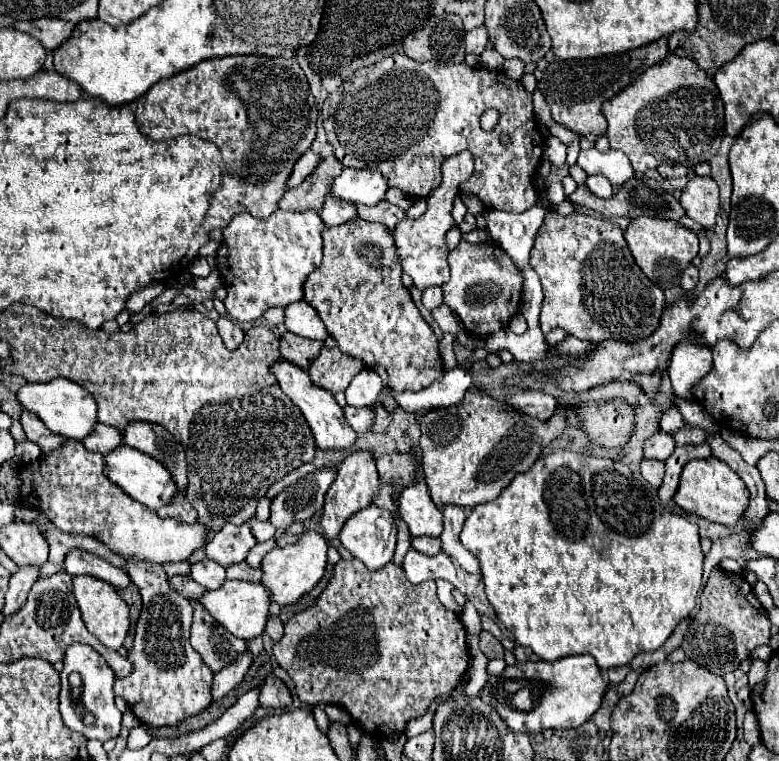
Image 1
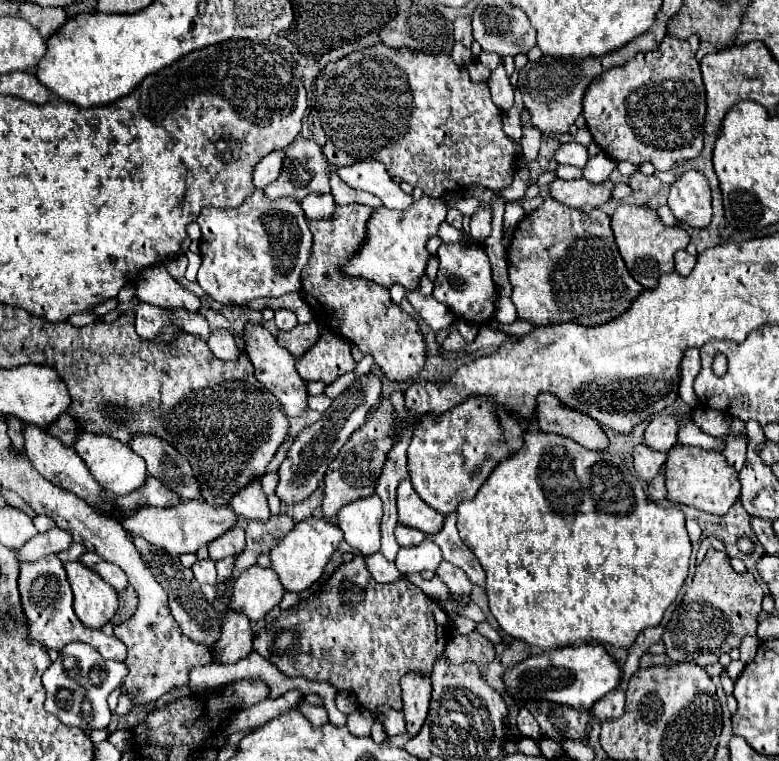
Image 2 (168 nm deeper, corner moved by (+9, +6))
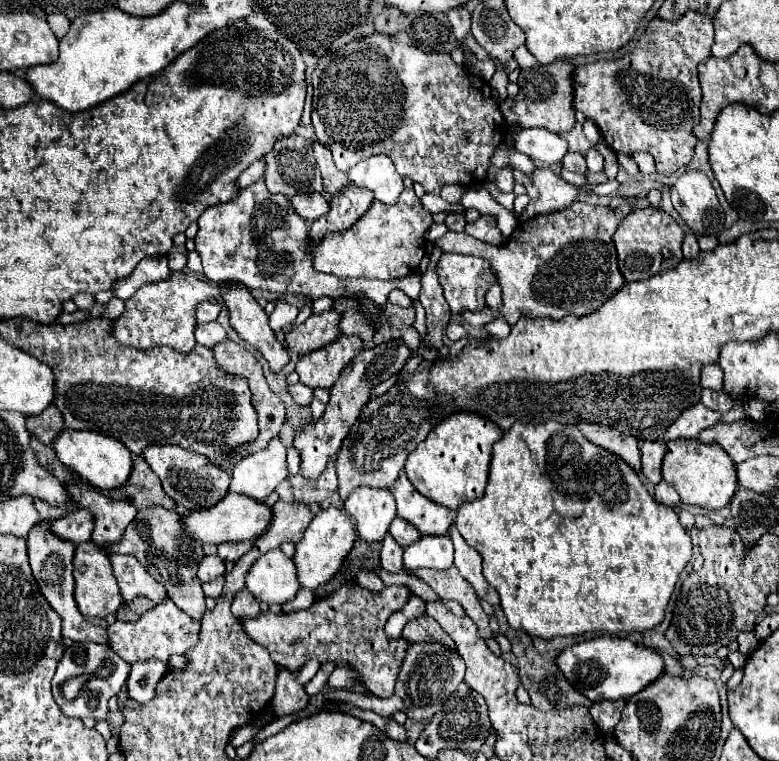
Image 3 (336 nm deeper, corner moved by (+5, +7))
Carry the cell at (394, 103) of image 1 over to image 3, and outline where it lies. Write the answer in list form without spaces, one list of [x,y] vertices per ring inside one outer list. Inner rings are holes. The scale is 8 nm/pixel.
[[[374,33],[322,57],[312,73],[312,85],[314,133],[316,139],[330,149],[340,171],[346,173],[352,165],[384,153],[392,159],[402,177],[410,177],[432,195],[438,195],[448,183],[474,187],[488,181],[492,155],[504,141],[506,123],[490,87],[456,65],[450,53],[424,53],[412,45],[406,33]]]

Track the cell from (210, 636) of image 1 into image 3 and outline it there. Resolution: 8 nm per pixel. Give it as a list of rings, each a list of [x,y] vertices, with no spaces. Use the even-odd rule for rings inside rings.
[[[164,507],[154,509],[142,509],[136,519],[126,527],[120,543],[114,543],[112,547],[104,549],[108,555],[112,553],[130,553],[134,555],[140,565],[160,583],[164,585],[168,597],[176,603],[178,609],[182,609],[190,619],[200,621],[206,605],[204,605],[204,591],[202,581],[196,577],[196,567],[202,561],[202,545],[198,541],[192,541],[180,523],[180,513],[176,511],[164,511]]]

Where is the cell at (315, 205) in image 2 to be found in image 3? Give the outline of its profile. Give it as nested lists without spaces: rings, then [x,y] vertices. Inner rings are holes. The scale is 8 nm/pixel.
[[[308,193],[308,195],[296,195],[290,199],[292,207],[300,217],[304,217],[308,223],[316,221],[318,217],[328,213],[328,199],[322,193]]]

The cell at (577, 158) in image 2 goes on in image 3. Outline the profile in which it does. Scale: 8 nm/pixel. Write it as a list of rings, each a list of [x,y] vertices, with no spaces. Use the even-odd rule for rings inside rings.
[[[522,129],[518,133],[512,133],[512,139],[516,151],[548,165],[560,163],[560,159],[564,159],[564,155],[568,153],[568,141],[546,129]]]

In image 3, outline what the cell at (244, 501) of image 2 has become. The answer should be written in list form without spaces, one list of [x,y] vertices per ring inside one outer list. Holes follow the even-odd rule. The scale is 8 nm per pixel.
[[[274,437],[264,451],[240,459],[234,465],[232,475],[232,493],[240,493],[264,503],[276,485],[288,477],[284,445],[278,441],[278,437]]]

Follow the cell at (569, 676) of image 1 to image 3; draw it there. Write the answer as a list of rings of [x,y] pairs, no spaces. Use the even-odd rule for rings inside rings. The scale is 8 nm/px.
[[[610,635],[580,641],[572,647],[566,647],[556,657],[556,667],[568,679],[568,683],[572,683],[572,687],[576,687],[576,691],[586,695],[592,703],[632,697],[638,691],[642,691],[648,683],[652,683],[656,677],[660,677],[664,671],[662,657],[654,649],[640,647],[630,643],[628,639]]]

